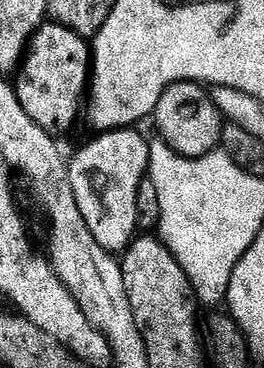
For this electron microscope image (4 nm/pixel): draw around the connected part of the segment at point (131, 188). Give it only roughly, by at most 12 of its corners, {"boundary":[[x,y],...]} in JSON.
{"boundary":[[132,127],[94,135],[69,160],[95,242],[135,239],[150,141]]}

